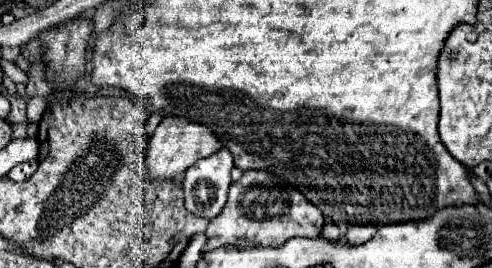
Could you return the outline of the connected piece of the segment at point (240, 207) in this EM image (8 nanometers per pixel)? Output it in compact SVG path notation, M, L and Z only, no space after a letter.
M244 172L242 178L230 186L228 202L220 212L220 216L210 220L204 232L208 236L208 242L204 244L202 252L210 252L222 246L240 246L240 248L280 246L296 236L316 238L320 236L322 226L324 226L322 212L312 202L308 202L302 192L292 188L286 180L266 172Z

